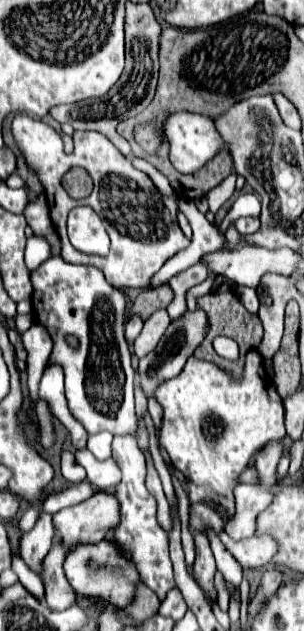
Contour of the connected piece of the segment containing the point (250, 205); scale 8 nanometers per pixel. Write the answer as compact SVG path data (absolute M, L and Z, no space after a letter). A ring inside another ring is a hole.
M249 193L249 195L241 195L241 197L233 203L231 211L227 213L227 217L225 217L221 225L218 226L218 230L221 234L225 234L227 225L229 225L231 221L235 221L235 219L239 219L239 217L259 215L259 211L261 211L261 201L259 201L257 195L251 195L251 193Z

